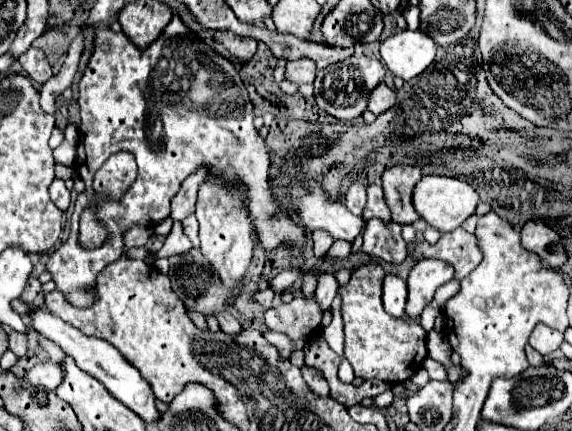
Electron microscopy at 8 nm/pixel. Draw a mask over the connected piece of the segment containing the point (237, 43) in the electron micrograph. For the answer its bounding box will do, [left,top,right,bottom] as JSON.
[214,29,256,61]

